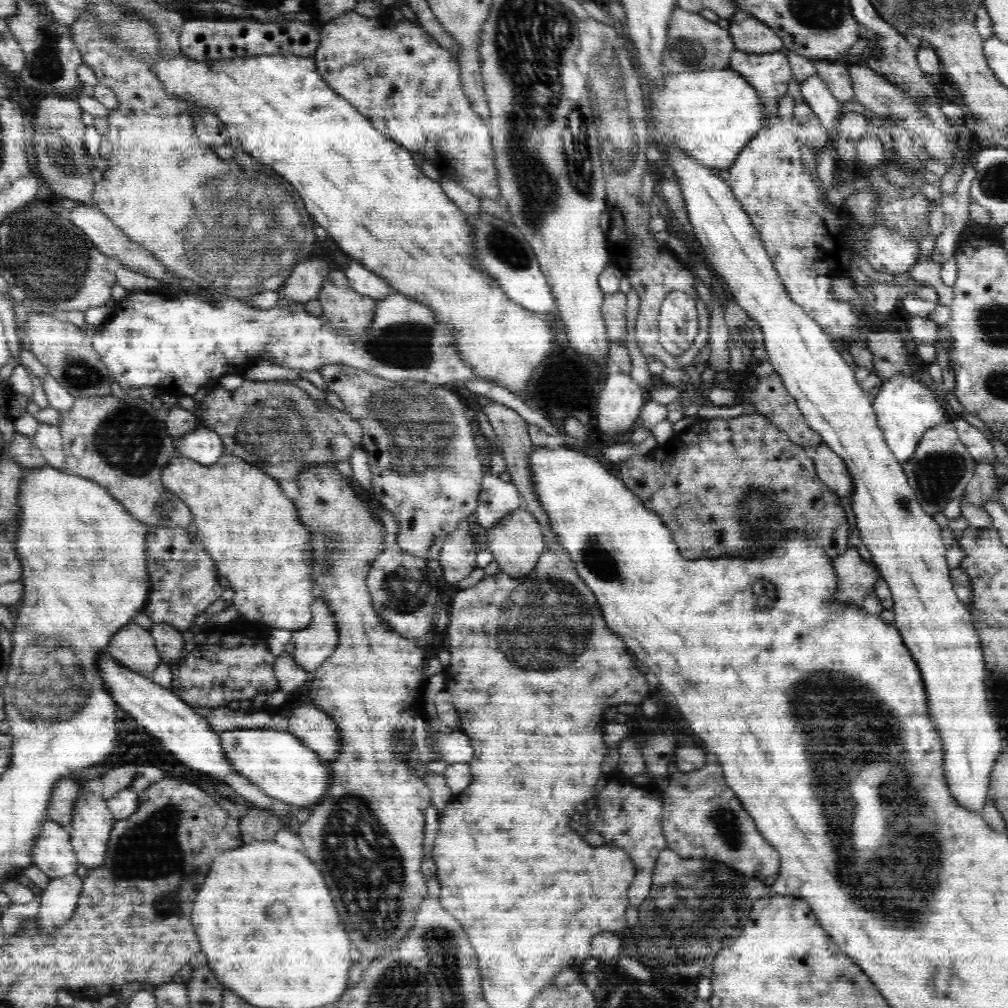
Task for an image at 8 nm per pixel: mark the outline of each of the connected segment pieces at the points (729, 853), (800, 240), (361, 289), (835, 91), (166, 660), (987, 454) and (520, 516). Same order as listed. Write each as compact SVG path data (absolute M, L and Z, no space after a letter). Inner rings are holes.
M706 764L694 771L679 770L668 780L668 788L661 793L661 832L668 849L684 858L722 862L756 880L776 875L780 854L760 836L754 820L726 786L720 764ZM693 838L700 838L699 847L694 847Z
M735 48L732 51L729 58L732 72L740 73L740 76L752 85L757 98L759 98L761 112L769 123L764 123L753 135L753 138L745 144L744 150L740 150L740 154L728 169L730 171L728 184L742 209L748 214L753 228L756 229L758 238L761 239L762 246L765 247L769 260L772 261L772 266L776 269L781 286L785 292L788 292L788 297L792 298L793 304L804 310L806 315L818 322L824 332L840 347L851 342L854 336L860 336L860 327L863 326L863 323L860 321L861 314L854 310L854 305L834 299L830 285L832 280L837 275L845 276L849 270L858 268L857 254L862 260L866 260L874 270L892 275L909 272L920 261L920 250L918 250L916 242L908 241L906 237L897 236L890 233L888 229L876 225L877 214L874 214L872 228L864 231L848 209L834 208L824 200L825 193L828 192L827 188L823 188L819 178L808 172L806 164L800 159L801 142L798 141L791 128L782 122L777 113L778 100L787 92L793 77L787 53L785 49L760 54Z
M351 262L345 273L349 285L357 293L369 296L376 301L386 298L388 294L392 294L392 290L388 290L388 282L384 282L384 278L372 274L368 268L359 262Z
M815 60L814 68L820 80L828 85L832 96L848 107L855 106L854 83L852 83L846 63L840 64L837 60Z
M154 623L150 632L154 637L161 663L171 665L172 662L180 662L184 654L189 652L189 646L184 642L182 632L176 630L171 624Z
M952 416L951 425L958 433L960 442L966 445L969 454L977 463L995 463L995 450L990 440L977 427L970 425L962 416Z
M516 508L512 514L508 514L502 522L498 522L494 528L490 528L485 535L485 544L490 547L494 560L499 564L499 570L514 577L528 574L537 559L545 550L545 535L538 519L531 511L525 508Z

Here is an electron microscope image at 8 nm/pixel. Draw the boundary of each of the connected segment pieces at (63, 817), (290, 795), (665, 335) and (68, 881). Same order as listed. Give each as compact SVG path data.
M60 778L50 792L50 800L45 806L48 819L69 826L72 820L73 802L76 802L78 787L72 779Z
M250 727L222 731L217 735L225 760L236 772L257 784L269 797L286 806L314 806L329 790L324 761L302 741L286 731L264 727Z
M670 292L660 306L659 341L666 352L680 356L699 334L698 303L685 292Z
M76 874L50 879L41 894L41 905L38 909L39 924L44 926L48 922L48 930L58 930L60 926L56 924L64 923L64 918L69 919L76 910L82 889L83 880Z

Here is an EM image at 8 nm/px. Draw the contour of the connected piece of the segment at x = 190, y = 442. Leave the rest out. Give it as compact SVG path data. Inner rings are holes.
M202 425L180 435L175 441L175 446L180 455L204 466L216 463L226 454L220 435Z

